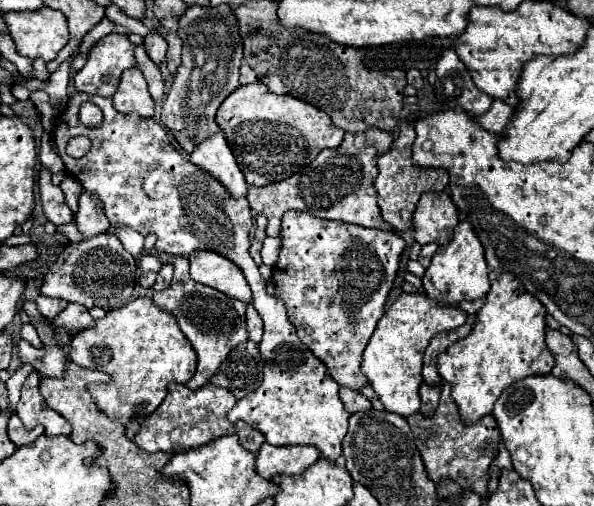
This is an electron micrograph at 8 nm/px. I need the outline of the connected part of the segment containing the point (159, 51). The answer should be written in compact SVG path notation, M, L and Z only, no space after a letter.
M152 28L152 30L146 34L144 40L146 40L146 42L144 42L144 48L146 48L148 56L150 56L156 64L162 64L162 62L164 62L164 56L166 56L166 40L164 40L164 36L160 36L160 34L156 32L156 28Z

